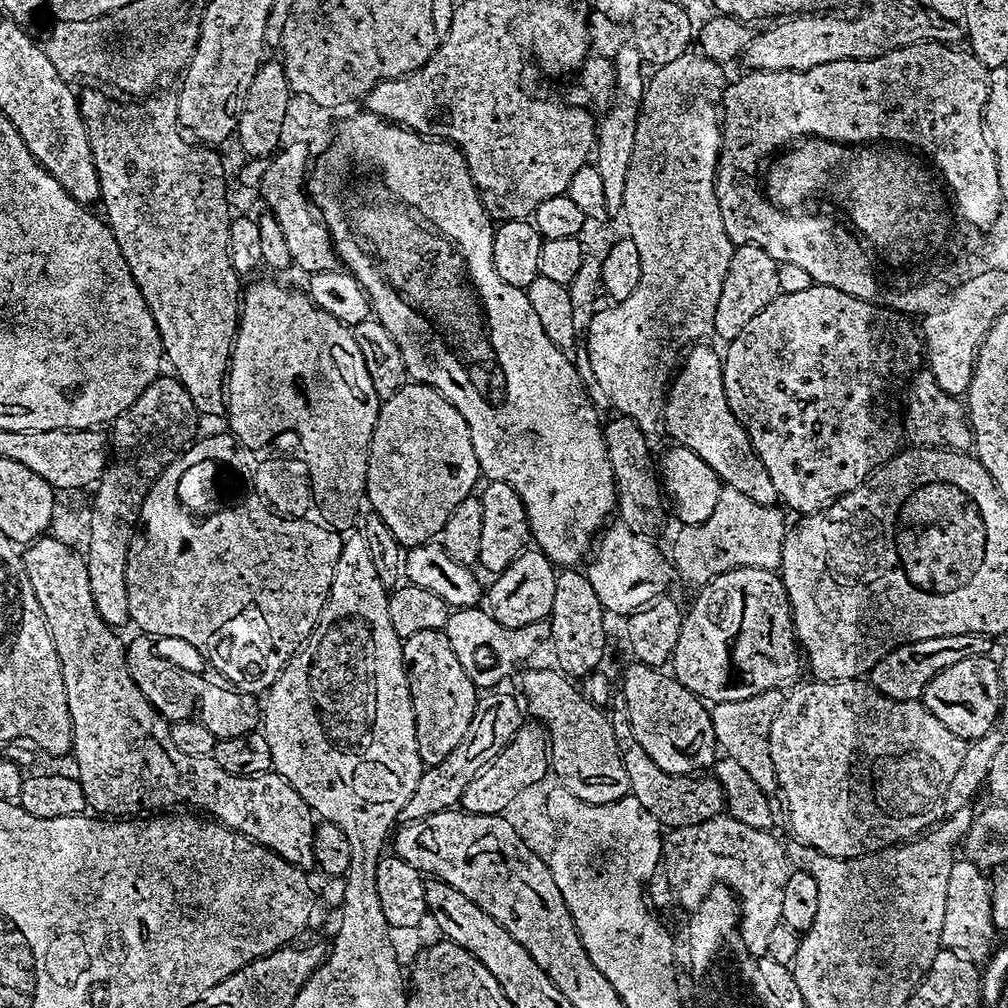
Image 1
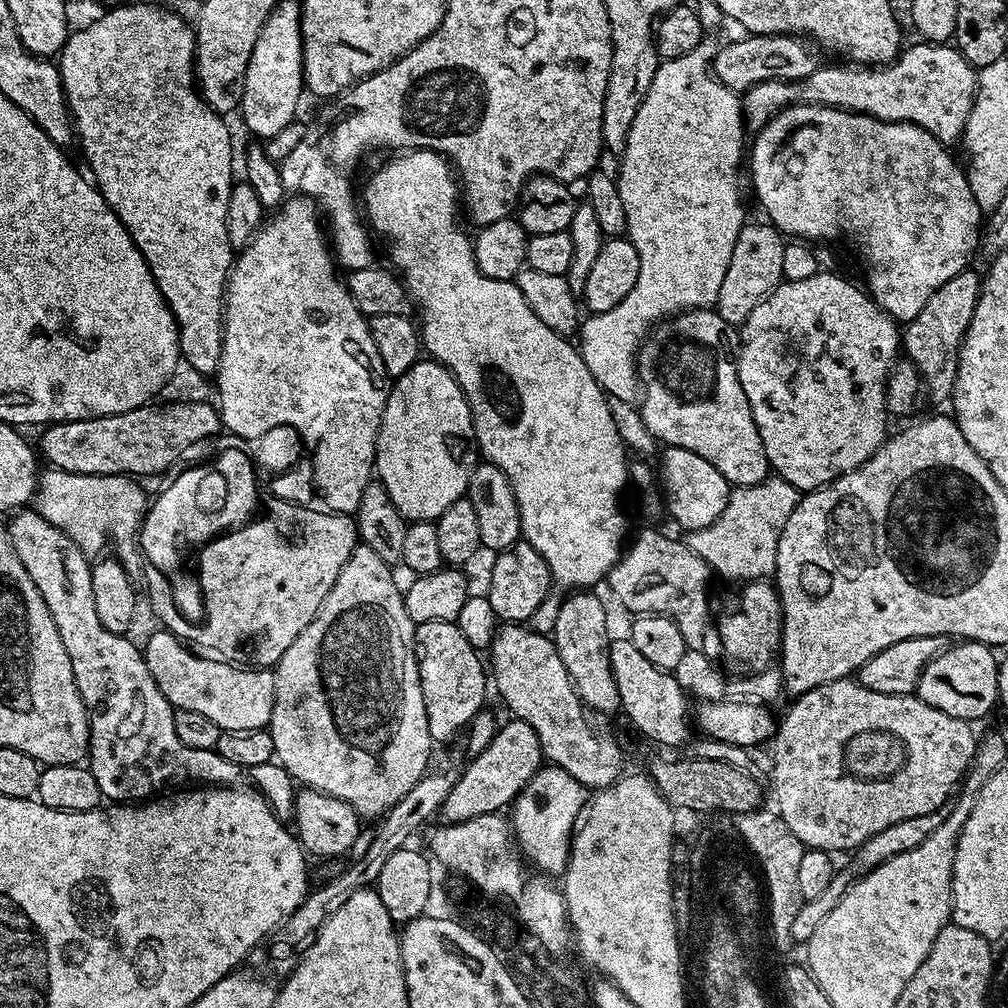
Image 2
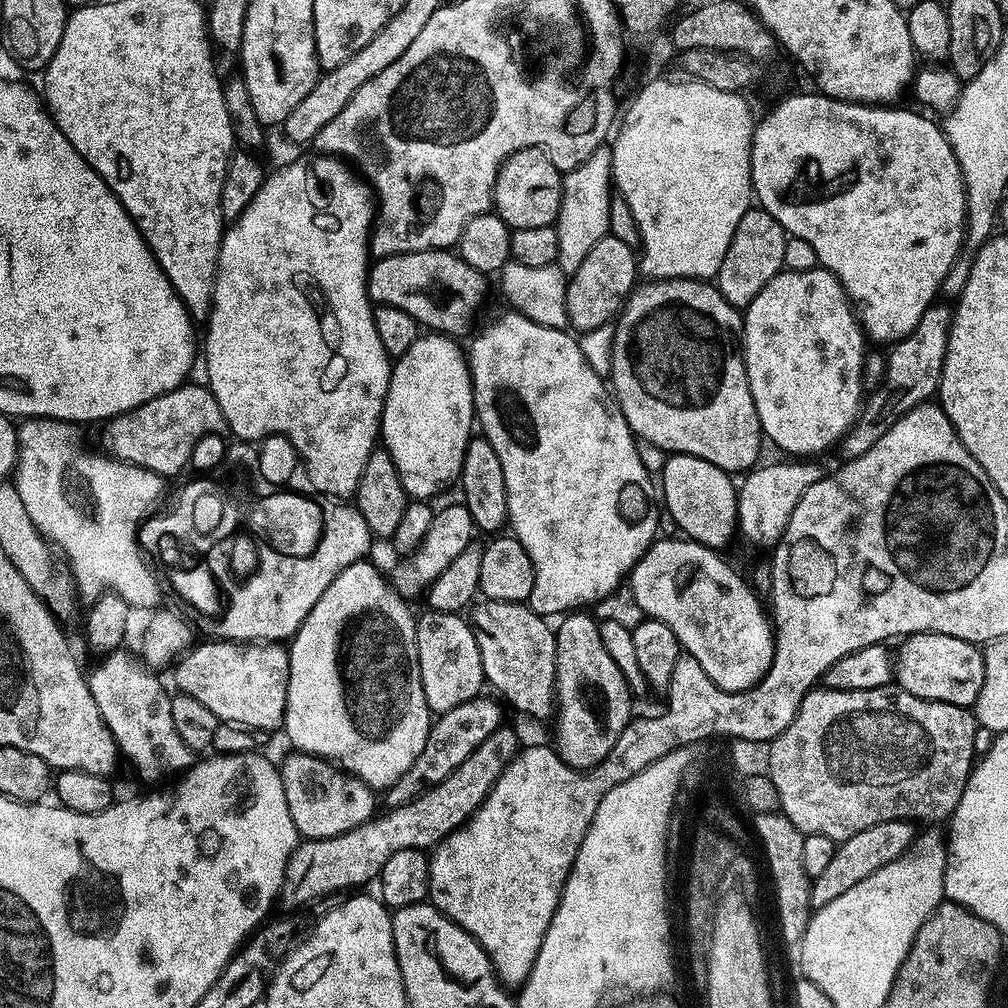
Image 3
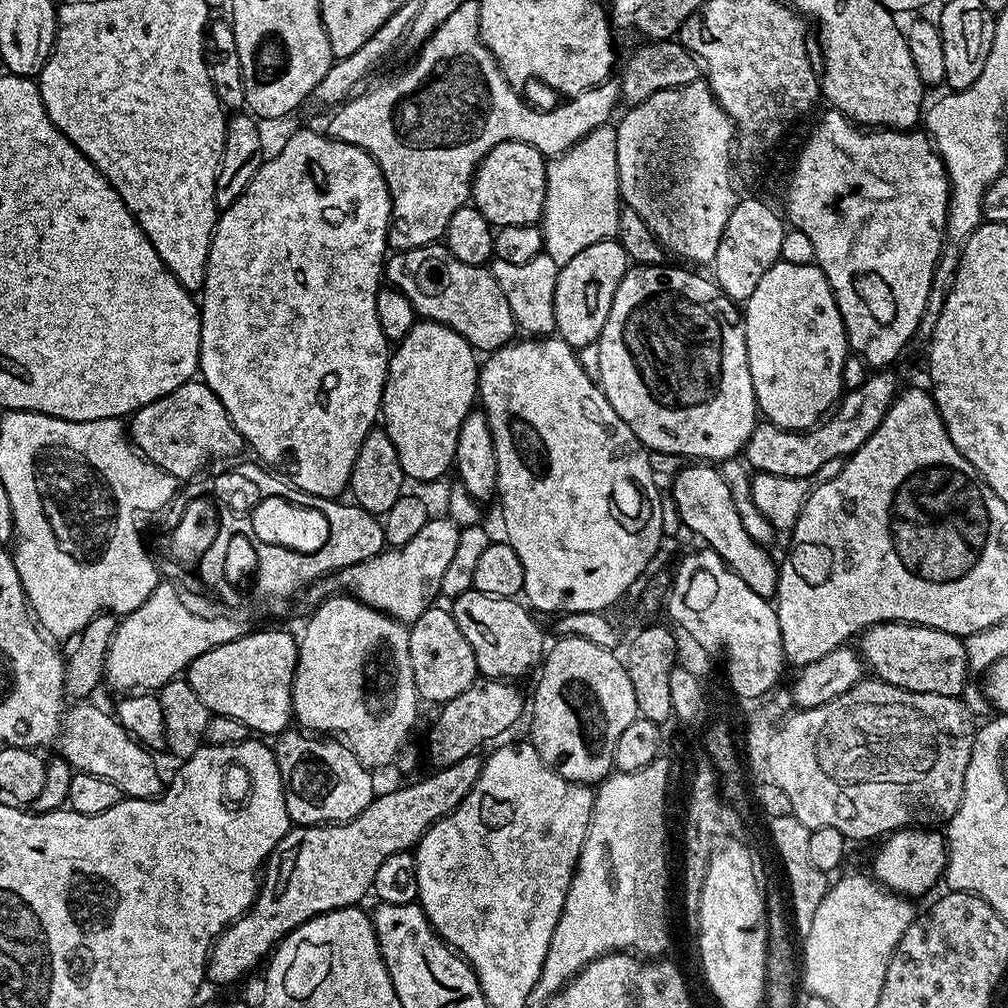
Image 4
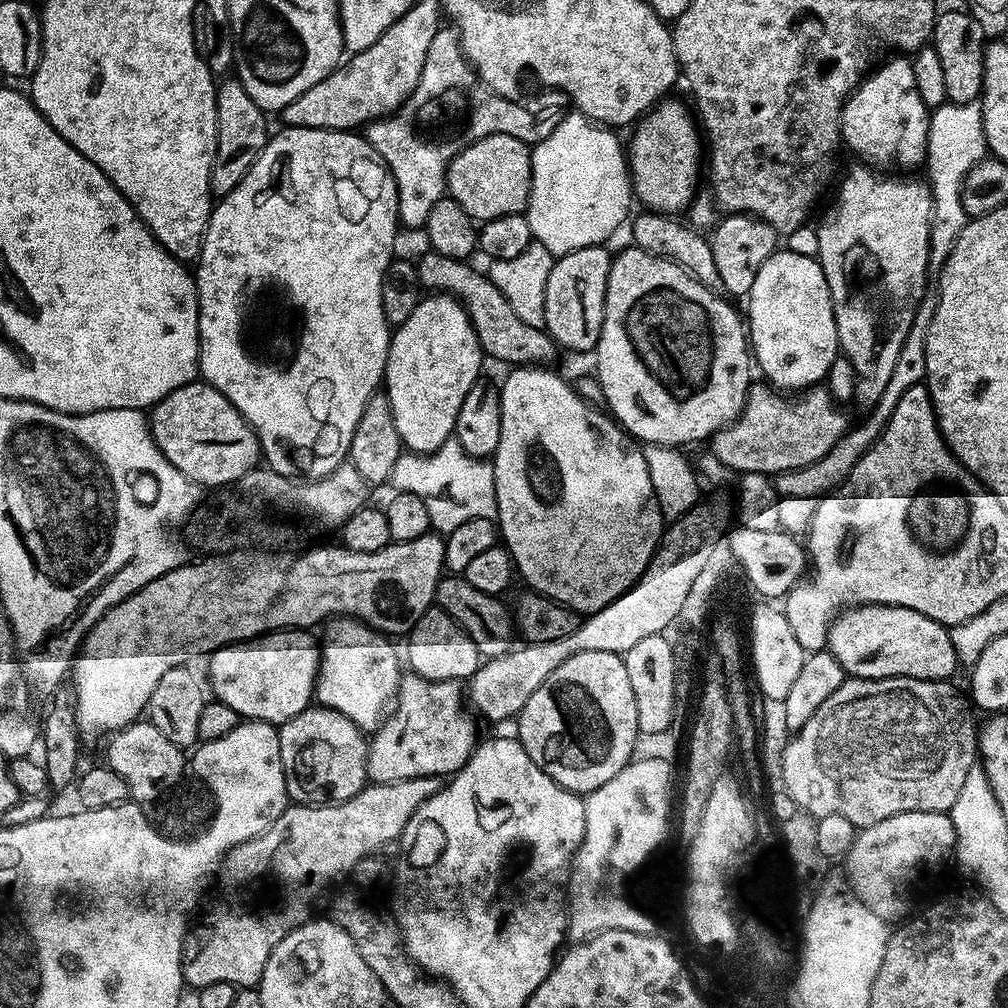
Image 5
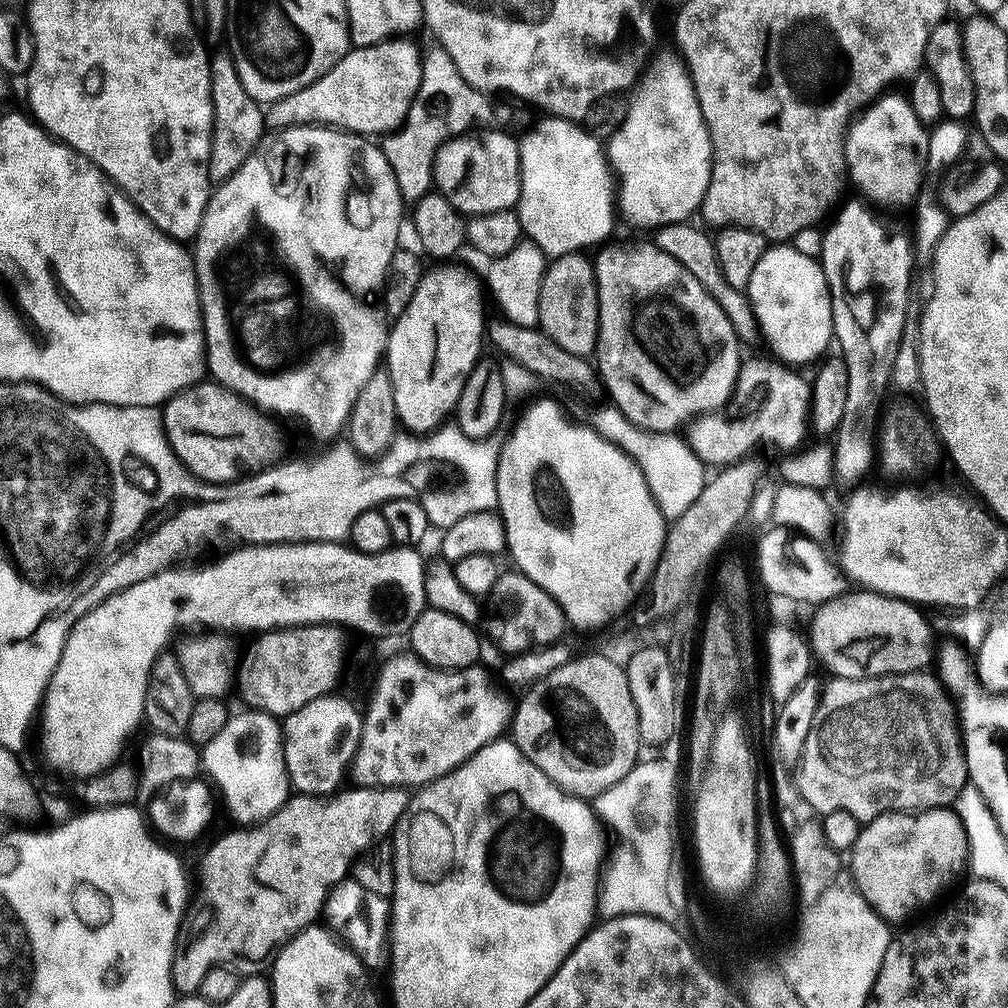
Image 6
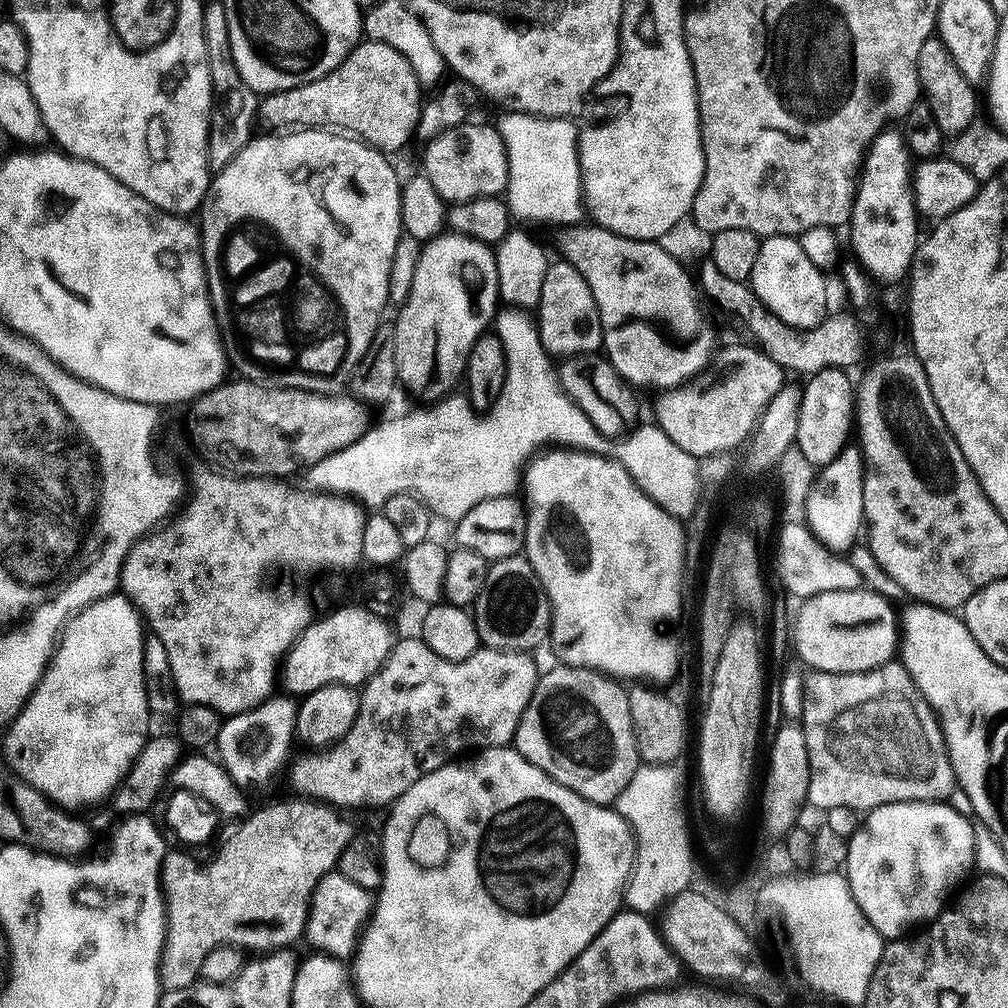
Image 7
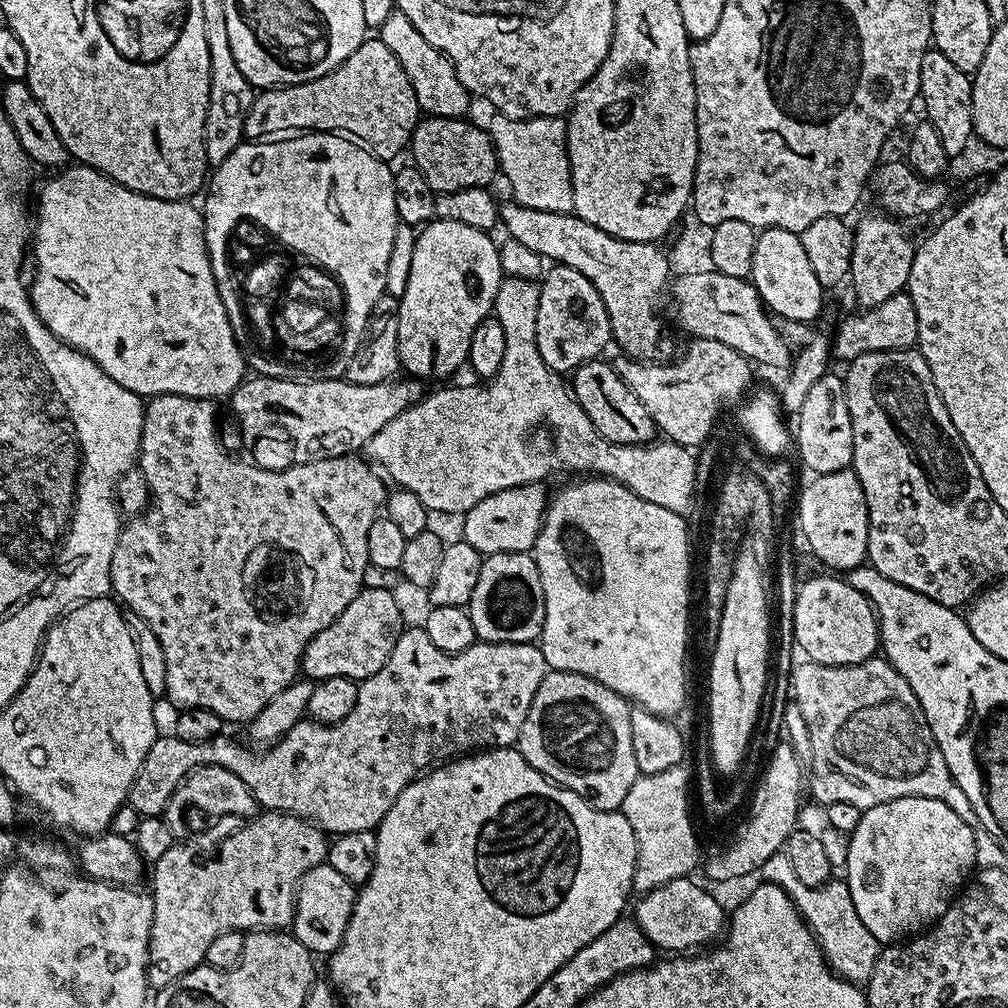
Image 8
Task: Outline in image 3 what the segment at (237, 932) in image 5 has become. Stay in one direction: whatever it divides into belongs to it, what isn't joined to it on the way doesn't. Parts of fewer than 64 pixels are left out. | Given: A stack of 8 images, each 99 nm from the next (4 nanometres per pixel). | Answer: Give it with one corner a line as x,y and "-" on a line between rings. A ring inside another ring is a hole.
501,726
474,750
474,754
470,754
470,758
466,758
466,762
462,762
462,766
458,766
458,770
454,770
454,774
438,782
438,786
415,796
406,806
381,811
346,834
321,840
305,839
297,843
284,871
279,903
284,903
288,908
300,908
311,900
320,900
343,888
359,889
356,888
359,884
367,880
375,881
379,877
390,854
411,848
428,850
439,844
449,833
463,828
471,820
473,812
498,782
517,748
515,734
507,726

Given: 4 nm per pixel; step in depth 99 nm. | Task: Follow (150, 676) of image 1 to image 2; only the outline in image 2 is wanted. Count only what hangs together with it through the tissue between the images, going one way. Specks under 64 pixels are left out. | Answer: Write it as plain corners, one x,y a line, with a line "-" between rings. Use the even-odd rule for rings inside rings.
159,631
142,644
142,651
154,682
158,682
158,690
162,690
173,709
194,710
194,714
210,718
210,722
220,727
221,732
267,729
271,725
276,701
275,671
237,666
229,661
201,654
185,646
180,637
172,632

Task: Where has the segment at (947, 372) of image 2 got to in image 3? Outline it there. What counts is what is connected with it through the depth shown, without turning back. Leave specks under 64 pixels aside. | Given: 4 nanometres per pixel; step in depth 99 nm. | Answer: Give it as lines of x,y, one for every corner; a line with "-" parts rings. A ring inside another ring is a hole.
933,303
931,308
925,310
918,326
914,326
909,336
903,336
891,345
892,353
887,353
884,362
883,380
877,388
867,393
860,415
839,445
838,452
841,452
844,460
853,460
866,454
866,450
870,450
870,446
874,446
874,442
878,442
878,438
890,430
898,416
906,414
914,406
929,403
937,395
940,370
948,345
948,325
952,323
952,308
940,303

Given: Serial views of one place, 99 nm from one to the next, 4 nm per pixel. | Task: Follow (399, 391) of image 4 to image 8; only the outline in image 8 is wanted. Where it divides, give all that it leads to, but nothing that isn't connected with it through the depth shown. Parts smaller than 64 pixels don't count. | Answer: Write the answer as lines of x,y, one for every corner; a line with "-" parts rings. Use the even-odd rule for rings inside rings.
433,219
419,229
414,246
414,262
410,262
410,278
395,309
398,318
398,358
401,369
409,377
424,382
428,382
428,379
440,380
465,367
470,337
478,322
493,311
502,279
500,249
492,238
489,233
474,230
474,226
462,226
462,222
453,220

